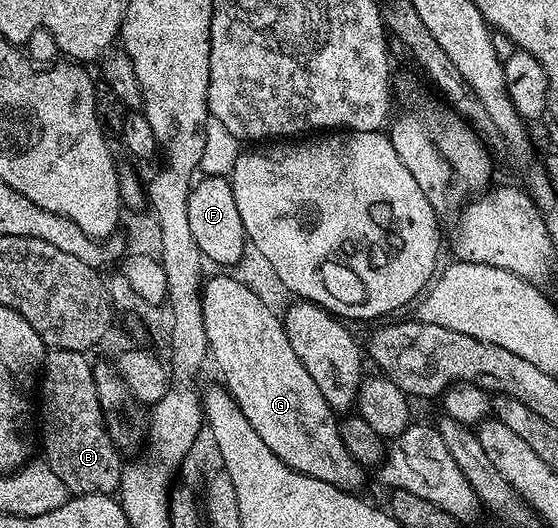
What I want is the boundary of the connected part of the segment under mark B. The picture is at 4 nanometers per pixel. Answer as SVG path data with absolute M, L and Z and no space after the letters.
M48 349L43 359L43 368L41 371L41 385L37 390L37 422L43 425L43 454L42 457L49 464L49 468L53 468L53 472L57 472L57 477L61 480L61 484L65 484L68 493L72 495L89 495L89 494L108 494L118 491L119 481L121 480L123 466L119 458L121 458L120 451L115 449L111 442L109 432L103 423L103 413L101 412L101 404L97 400L97 388L93 380L93 362L92 359L87 359L88 355L81 350L53 350Z

